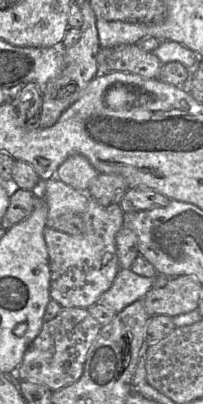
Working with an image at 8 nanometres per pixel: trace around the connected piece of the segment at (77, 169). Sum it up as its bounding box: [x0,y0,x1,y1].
[55,154,99,192]

